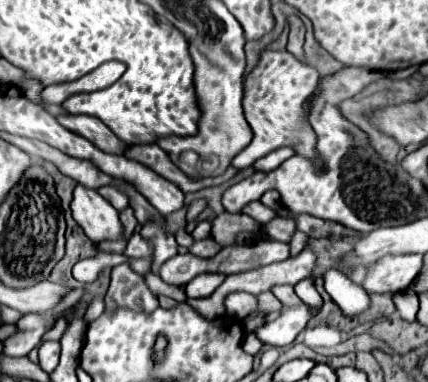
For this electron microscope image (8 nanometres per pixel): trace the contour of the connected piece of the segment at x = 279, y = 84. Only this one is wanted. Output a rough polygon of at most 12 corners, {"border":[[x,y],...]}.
{"border":[[262,52],[244,80],[254,138],[232,160],[252,166],[282,146],[318,160],[302,102],[318,72]]}

